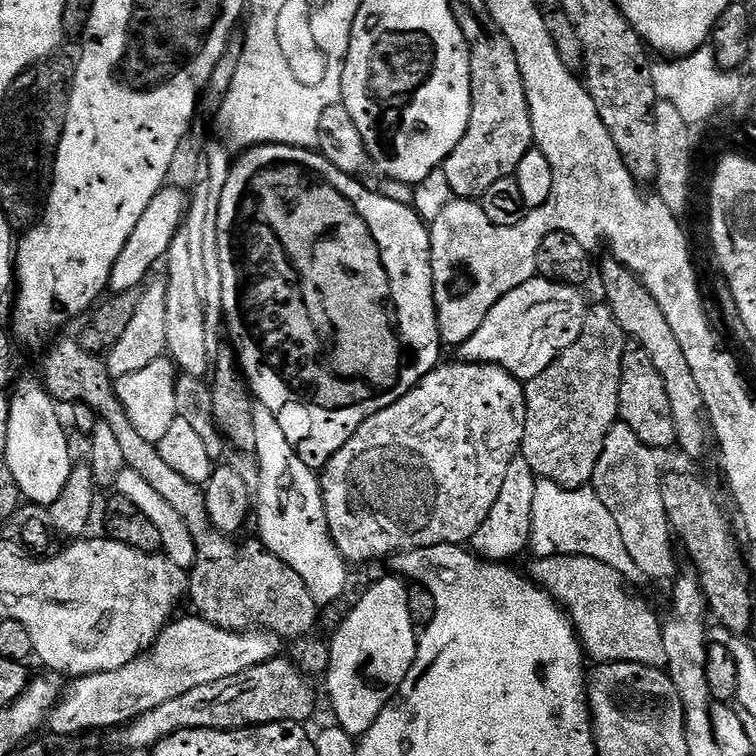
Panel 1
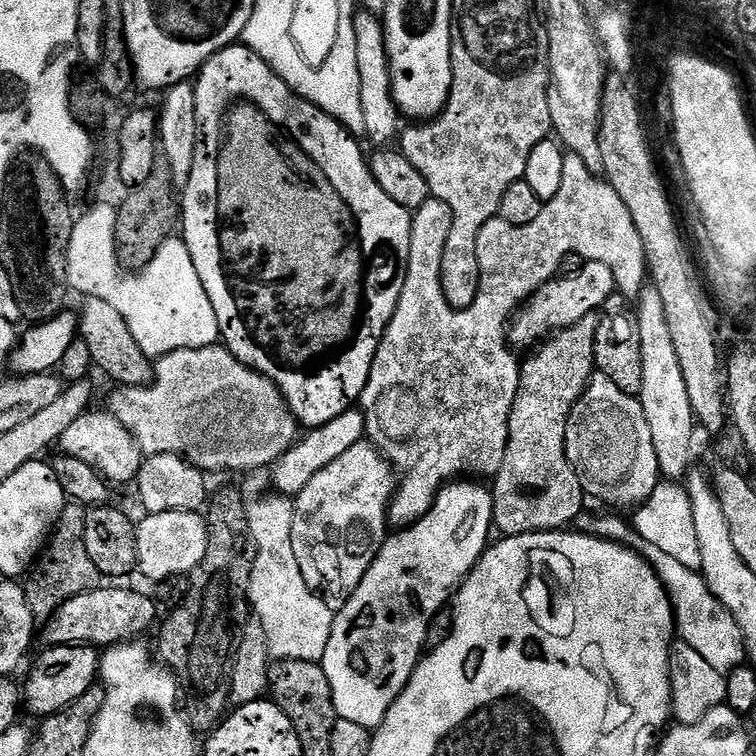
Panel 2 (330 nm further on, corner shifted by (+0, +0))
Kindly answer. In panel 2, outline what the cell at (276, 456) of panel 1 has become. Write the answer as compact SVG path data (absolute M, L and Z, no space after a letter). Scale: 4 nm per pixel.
M261 473L249 475L242 484L241 492L246 506L249 535L256 547L254 570L251 572L251 586L249 588L249 605L255 617L262 622L263 632L268 640L269 655L276 660L323 661L326 645L333 630L335 611L326 606L323 597L317 595L302 577L301 566L295 557L293 542L293 510L295 503L280 494L264 496L268 480Z

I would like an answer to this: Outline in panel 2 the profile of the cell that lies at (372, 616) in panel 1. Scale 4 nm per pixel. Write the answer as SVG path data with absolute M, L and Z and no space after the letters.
M449 482L445 484L441 488L440 493L436 495L436 503L433 504L432 509L417 524L411 524L410 527L397 531L385 539L384 544L380 547L380 551L377 552L374 558L374 562L370 566L370 570L366 570L366 578L362 578L358 590L354 590L352 597L335 613L333 630L330 631L330 640L326 645L322 667L326 678L330 682L330 690L332 691L334 706L336 707L336 714L339 719L346 722L358 722L358 726L366 726L369 730L376 729L382 722L382 718L386 718L386 714L390 710L392 703L398 698L398 694L402 694L402 690L410 682L416 665L420 663L422 653L425 651L424 639L434 614L441 612L449 601L455 597L456 593L460 591L460 586L464 583L464 579L470 575L472 568L482 559L490 547L488 535L493 535L494 532L494 525L492 523L492 493L487 487L484 489L480 484L483 483Z

